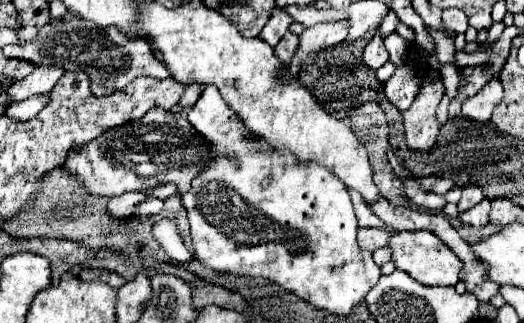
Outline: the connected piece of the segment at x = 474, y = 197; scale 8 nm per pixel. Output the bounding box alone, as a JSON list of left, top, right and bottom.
[459,185,483,213]

